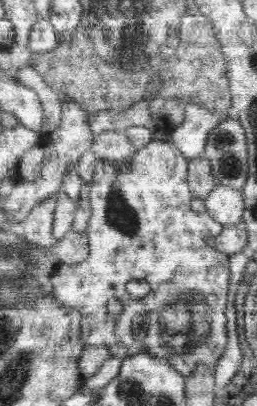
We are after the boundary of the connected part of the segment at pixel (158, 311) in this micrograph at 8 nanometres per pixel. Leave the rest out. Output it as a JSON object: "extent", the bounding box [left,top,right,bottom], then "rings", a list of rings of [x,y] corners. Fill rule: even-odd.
{"extent":[50,140,231,377],"rings":[[[152,140],[143,148],[138,149],[127,163],[110,162],[98,158],[96,160],[95,174],[93,174],[93,180],[91,186],[88,187],[87,193],[88,217],[86,235],[88,236],[90,253],[79,264],[71,266],[59,264],[57,272],[50,277],[51,285],[53,286],[51,292],[53,292],[53,297],[59,301],[59,305],[73,308],[75,312],[81,313],[81,339],[86,346],[105,346],[109,349],[111,356],[119,356],[122,359],[135,354],[137,351],[147,351],[157,358],[169,360],[171,367],[184,377],[188,377],[197,365],[205,365],[211,368],[215,366],[217,360],[221,358],[225,346],[227,346],[226,308],[229,292],[229,273],[231,272],[229,256],[219,252],[207,243],[207,238],[215,238],[224,225],[219,224],[207,211],[203,214],[198,214],[196,211],[191,210],[192,192],[188,187],[187,175],[188,159],[169,140]],[[132,280],[145,280],[145,282],[149,283],[151,291],[145,298],[135,300],[128,294],[126,286]],[[111,298],[119,300],[121,305],[123,305],[123,310],[115,317],[110,316],[106,310]]]}

